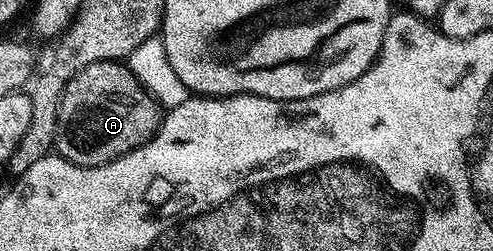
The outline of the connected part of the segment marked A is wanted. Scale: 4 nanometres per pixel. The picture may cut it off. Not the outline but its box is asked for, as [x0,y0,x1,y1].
[54,60,161,165]

